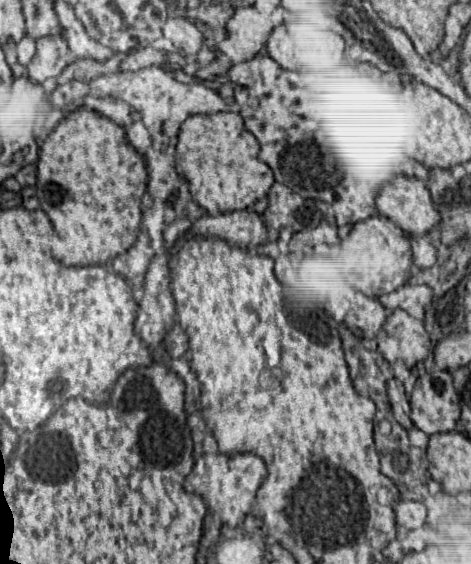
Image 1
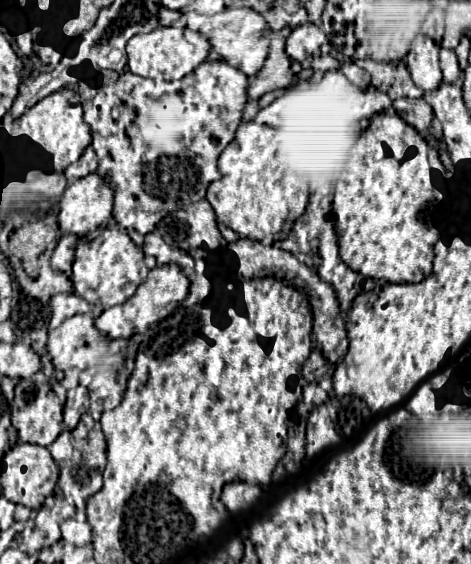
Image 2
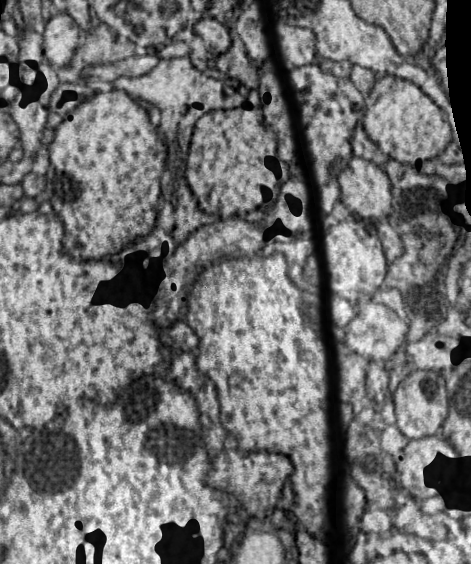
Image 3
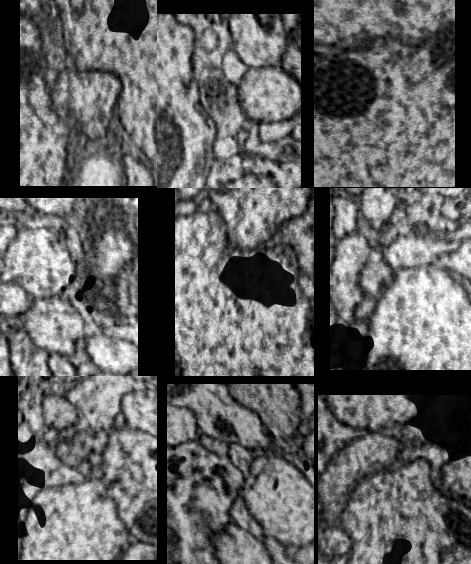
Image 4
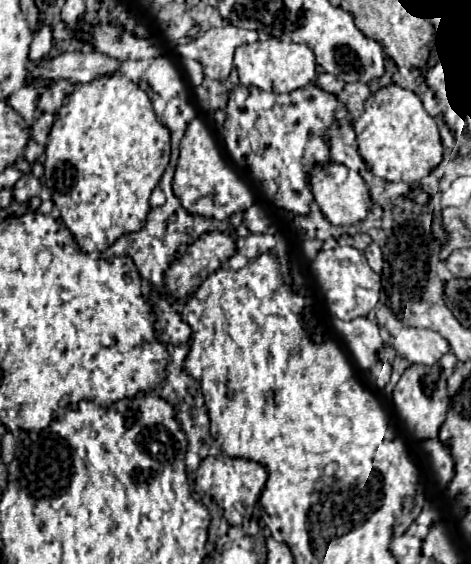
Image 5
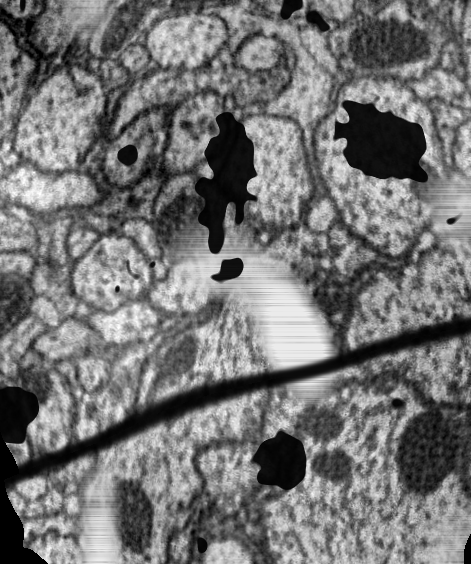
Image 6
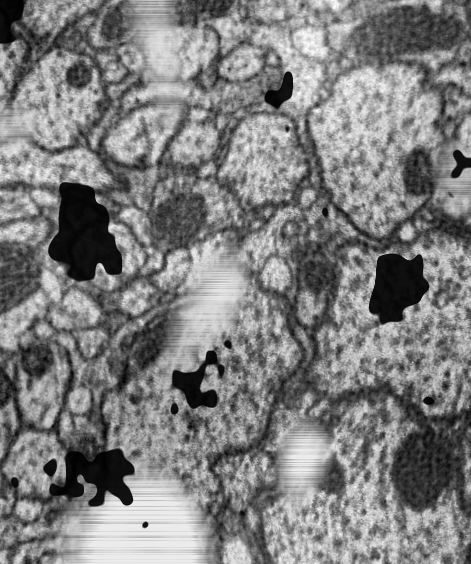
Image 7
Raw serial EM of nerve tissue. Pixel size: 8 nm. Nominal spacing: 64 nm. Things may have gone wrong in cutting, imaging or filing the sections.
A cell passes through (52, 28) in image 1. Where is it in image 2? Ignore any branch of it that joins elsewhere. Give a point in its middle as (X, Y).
(434, 25)

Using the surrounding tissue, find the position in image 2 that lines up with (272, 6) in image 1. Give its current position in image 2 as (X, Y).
(198, 9)

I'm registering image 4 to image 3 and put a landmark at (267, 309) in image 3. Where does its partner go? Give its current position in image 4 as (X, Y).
(413, 513)

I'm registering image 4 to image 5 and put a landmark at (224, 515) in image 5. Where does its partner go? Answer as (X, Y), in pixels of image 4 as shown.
(81, 129)

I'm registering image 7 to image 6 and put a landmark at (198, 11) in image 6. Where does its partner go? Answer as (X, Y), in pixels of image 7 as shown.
(191, 25)

